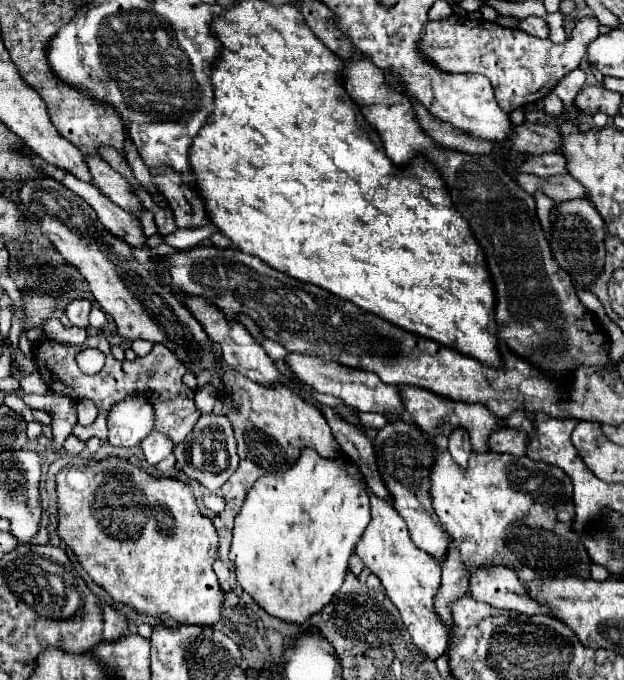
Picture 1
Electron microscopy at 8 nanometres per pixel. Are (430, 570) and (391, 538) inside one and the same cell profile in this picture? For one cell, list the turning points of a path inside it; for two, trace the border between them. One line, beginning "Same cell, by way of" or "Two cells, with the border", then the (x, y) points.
Same cell, by way of (410, 556)

